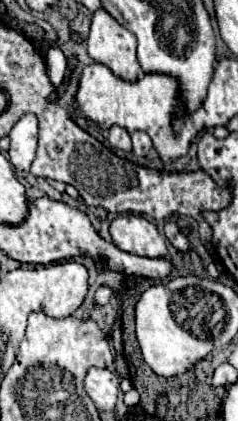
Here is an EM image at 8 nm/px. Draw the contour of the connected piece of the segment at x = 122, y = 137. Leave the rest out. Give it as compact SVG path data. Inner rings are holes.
M123 127L109 129L109 143L119 151L131 151L131 137Z

